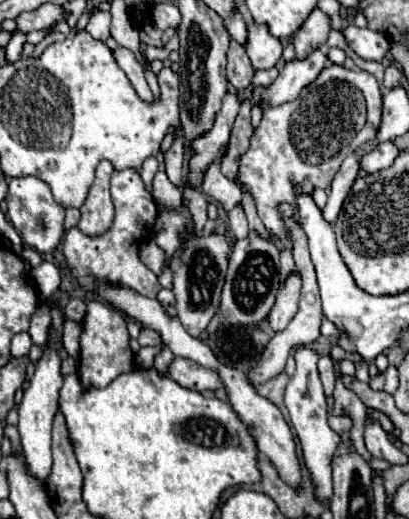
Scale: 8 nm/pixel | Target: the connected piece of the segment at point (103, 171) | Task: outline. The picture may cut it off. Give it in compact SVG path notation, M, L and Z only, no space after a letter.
M103 160L97 166L97 176L93 182L93 188L81 206L81 220L77 228L87 236L103 236L109 232L113 224L113 202L109 194L109 178L111 178L113 166Z

